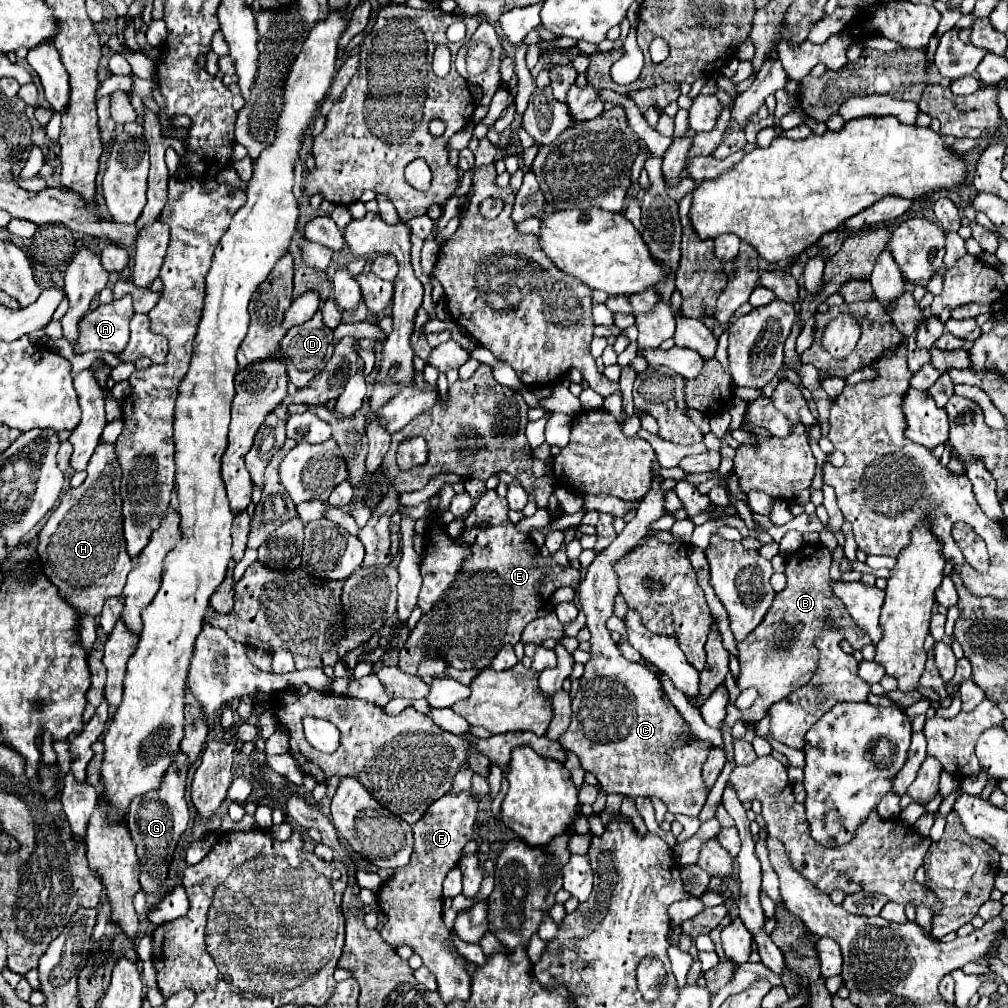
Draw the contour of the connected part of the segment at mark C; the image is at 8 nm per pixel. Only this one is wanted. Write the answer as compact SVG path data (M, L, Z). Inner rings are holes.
M655 476L653 488L641 500L635 518L627 522L623 532L593 560L579 584L581 608L591 630L593 658L585 664L585 674L581 678L583 694L577 694L577 700L573 700L571 724L559 742L565 750L579 756L583 770L595 774L605 794L623 794L629 798L657 796L673 814L699 816L709 796L709 788L701 778L701 766L707 760L711 742L699 740L689 732L677 708L665 702L665 692L657 676L647 666L625 660L605 628L607 618L613 614L613 598L619 592L613 566L649 532L649 524L663 516L665 492L661 492L661 484L663 478ZM595 680L601 682L597 692L593 692Z

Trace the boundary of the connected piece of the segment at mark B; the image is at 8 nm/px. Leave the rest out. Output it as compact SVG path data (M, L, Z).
M805 544L795 554L787 556L787 588L775 596L773 606L765 614L765 620L739 644L741 674L737 686L757 688L759 696L749 710L727 706L727 726L733 726L737 720L743 720L745 724L757 724L767 714L771 704L779 702L781 698L811 680L819 660L819 654L813 648L813 640L823 628L841 628L845 640L849 640L855 650L861 650L865 644L871 644L871 638L853 622L853 618L845 610L845 604L833 594L829 566L831 554L821 544Z

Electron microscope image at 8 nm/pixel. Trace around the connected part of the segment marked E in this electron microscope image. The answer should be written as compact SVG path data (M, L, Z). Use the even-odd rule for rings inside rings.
M487 490L465 518L461 542L471 544L471 558L465 560L465 572L455 582L449 596L419 620L403 650L399 668L417 676L417 664L429 652L457 670L483 670L491 664L503 644L517 644L523 628L537 618L537 610L561 586L577 588L579 570L569 566L561 546L553 558L543 558L527 534L521 534L507 520L507 500Z

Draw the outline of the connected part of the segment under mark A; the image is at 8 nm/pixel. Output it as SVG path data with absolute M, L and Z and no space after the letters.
M129 296L113 300L111 304L99 306L85 314L79 324L79 340L73 346L75 354L83 354L89 350L119 354L129 342L129 322L133 314L135 310Z

